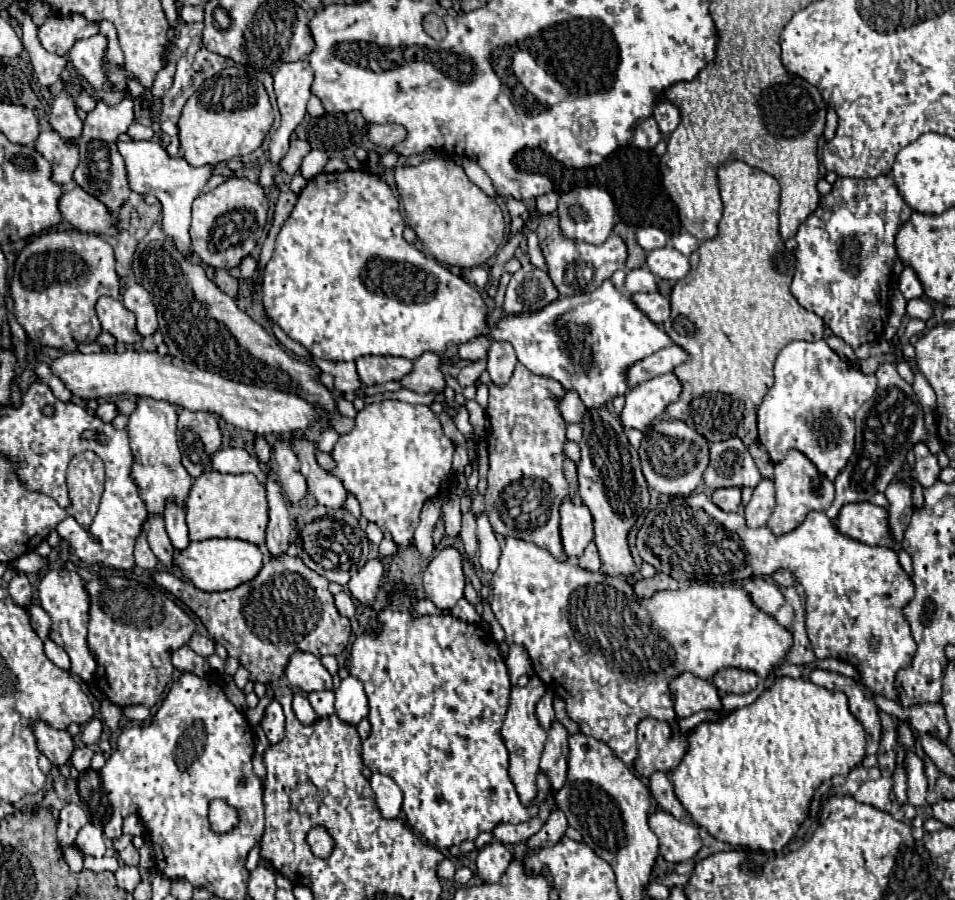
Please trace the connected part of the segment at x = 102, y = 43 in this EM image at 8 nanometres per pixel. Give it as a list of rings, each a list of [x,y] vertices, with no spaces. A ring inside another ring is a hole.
[[[96,34],[92,38],[84,38],[84,40],[78,40],[68,56],[74,64],[74,68],[86,76],[94,88],[108,88],[110,84],[106,84],[104,80],[104,70],[102,70],[102,58],[104,58],[104,52],[106,52],[106,36],[102,34]]]

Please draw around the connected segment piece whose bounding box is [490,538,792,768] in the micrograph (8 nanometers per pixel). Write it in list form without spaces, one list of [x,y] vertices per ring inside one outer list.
[[[506,538],[506,544],[504,544],[502,556],[500,556],[500,566],[492,574],[490,608],[492,608],[494,616],[496,616],[496,620],[500,622],[500,626],[504,628],[504,632],[506,632],[506,642],[510,644],[510,634],[512,634],[512,642],[526,648],[526,652],[530,654],[536,676],[546,684],[546,688],[552,694],[560,696],[566,702],[566,712],[568,712],[570,720],[580,726],[580,732],[586,734],[586,736],[594,736],[596,740],[604,742],[614,752],[614,756],[620,758],[628,768],[632,768],[636,758],[638,758],[638,740],[636,740],[638,738],[636,736],[638,724],[642,720],[646,720],[646,718],[656,718],[656,720],[668,722],[668,724],[672,724],[676,720],[676,712],[672,708],[670,690],[668,690],[668,684],[670,684],[670,680],[674,676],[678,676],[682,672],[692,672],[692,674],[696,674],[700,678],[710,680],[718,670],[734,666],[734,668],[742,668],[742,670],[752,670],[760,678],[768,678],[768,674],[774,670],[774,666],[778,662],[784,660],[788,648],[792,646],[790,632],[784,626],[780,626],[772,616],[758,610],[752,604],[750,596],[746,596],[746,592],[734,583],[728,583],[724,586],[690,584],[686,590],[660,590],[660,592],[654,592],[650,598],[638,598],[636,592],[632,590],[632,586],[626,580],[616,578],[616,576],[608,576],[604,572],[590,572],[590,570],[584,570],[580,566],[556,560],[546,548],[540,548],[534,542],[526,542],[526,540],[518,540],[518,538]]]

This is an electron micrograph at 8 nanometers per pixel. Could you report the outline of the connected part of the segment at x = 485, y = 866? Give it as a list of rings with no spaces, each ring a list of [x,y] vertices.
[[[494,840],[488,846],[480,848],[480,852],[478,852],[478,858],[476,858],[478,876],[484,882],[498,882],[500,876],[506,872],[510,860],[512,860],[510,848],[504,846],[502,842]]]

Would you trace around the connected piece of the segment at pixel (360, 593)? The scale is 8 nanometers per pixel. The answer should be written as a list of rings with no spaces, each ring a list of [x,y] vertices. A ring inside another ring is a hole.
[[[380,558],[368,560],[366,566],[350,578],[348,590],[364,608],[372,608],[376,602],[376,594],[378,594],[378,586],[382,582],[382,576],[384,576],[382,560]]]

